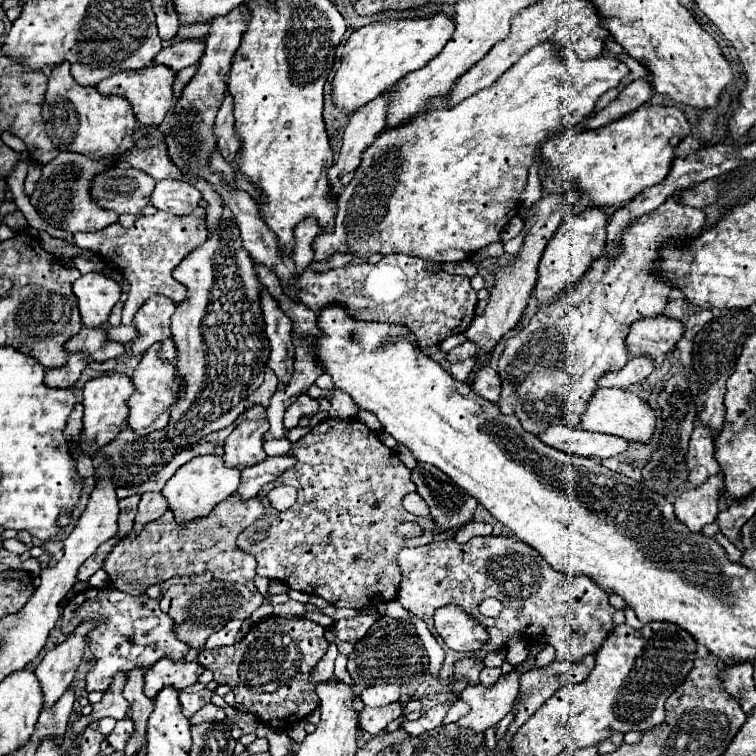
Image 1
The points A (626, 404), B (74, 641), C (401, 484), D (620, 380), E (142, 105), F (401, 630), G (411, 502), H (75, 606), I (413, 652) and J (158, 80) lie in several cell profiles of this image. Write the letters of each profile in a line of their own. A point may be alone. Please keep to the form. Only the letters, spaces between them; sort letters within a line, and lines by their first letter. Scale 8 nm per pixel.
A
B
C
D
E J
F I
G
H

